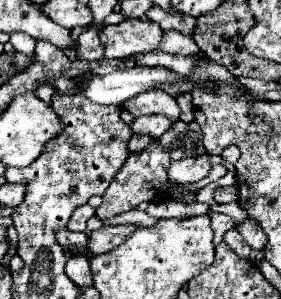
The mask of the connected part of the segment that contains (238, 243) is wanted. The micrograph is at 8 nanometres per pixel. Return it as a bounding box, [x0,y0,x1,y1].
[223,228,251,258]

